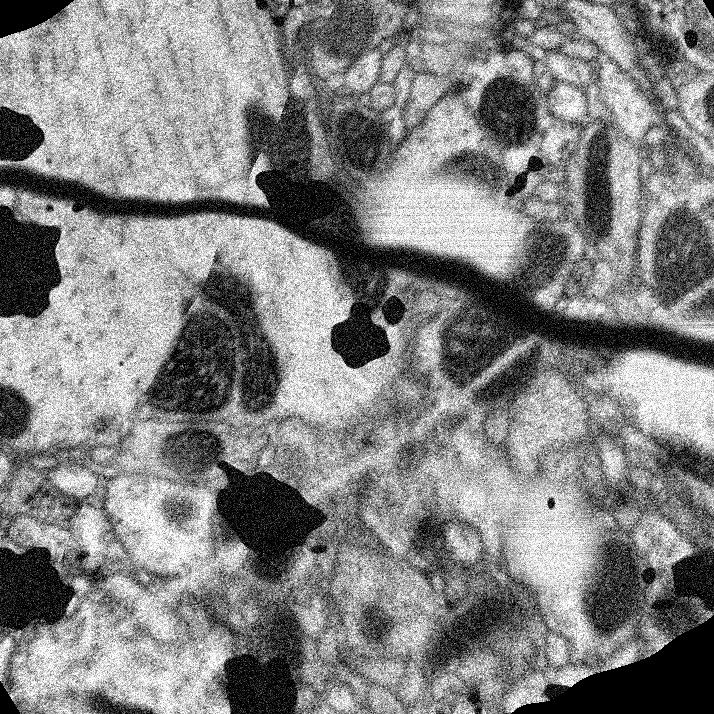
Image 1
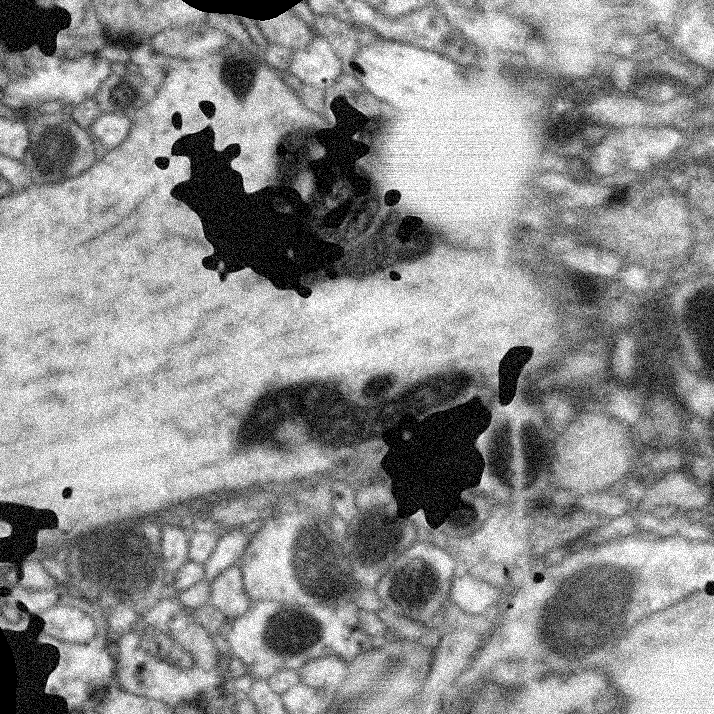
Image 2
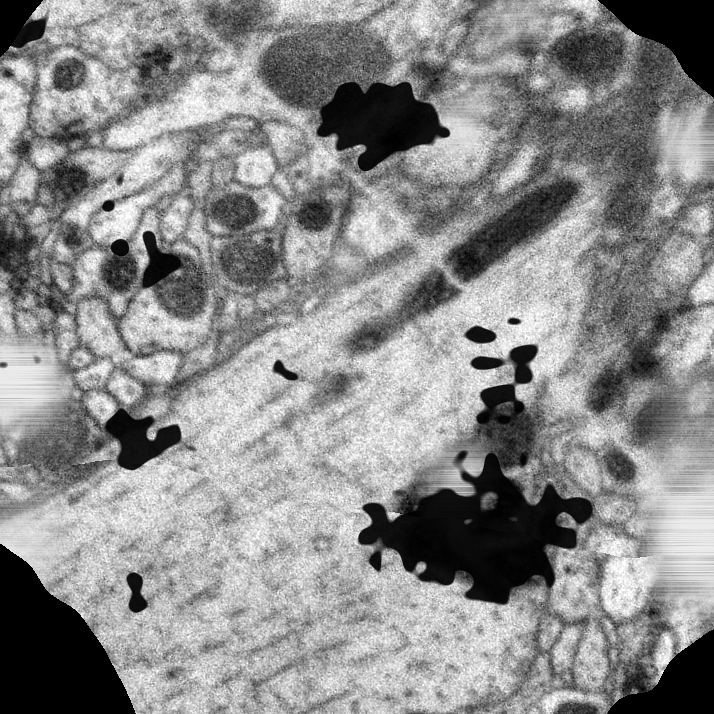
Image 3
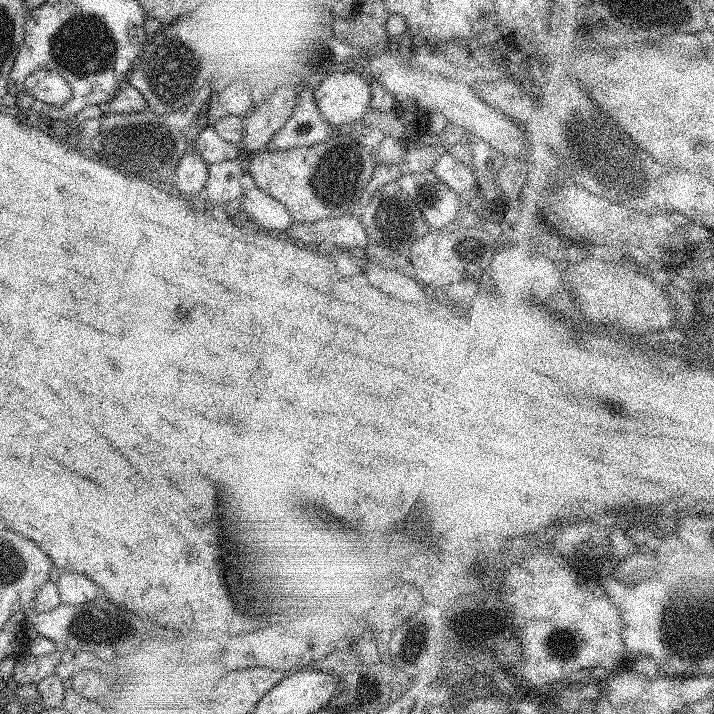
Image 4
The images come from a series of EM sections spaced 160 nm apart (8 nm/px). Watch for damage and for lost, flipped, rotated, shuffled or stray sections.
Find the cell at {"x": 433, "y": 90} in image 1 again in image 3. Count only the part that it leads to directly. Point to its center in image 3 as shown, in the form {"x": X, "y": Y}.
{"x": 95, "y": 329}

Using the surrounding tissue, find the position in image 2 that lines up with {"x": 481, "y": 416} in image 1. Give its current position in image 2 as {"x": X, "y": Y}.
{"x": 539, "y": 405}

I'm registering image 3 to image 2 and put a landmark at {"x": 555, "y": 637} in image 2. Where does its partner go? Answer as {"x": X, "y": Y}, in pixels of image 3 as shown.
{"x": 283, "y": 70}

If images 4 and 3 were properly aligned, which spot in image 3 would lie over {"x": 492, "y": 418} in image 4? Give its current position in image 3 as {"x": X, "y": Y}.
{"x": 491, "y": 302}

